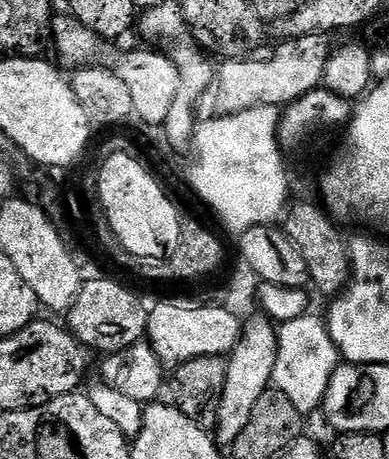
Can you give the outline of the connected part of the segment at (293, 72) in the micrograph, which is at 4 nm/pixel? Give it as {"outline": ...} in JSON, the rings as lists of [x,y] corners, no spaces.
{"outline":[[[307,35],[297,39],[285,39],[279,45],[281,47],[269,59],[249,57],[221,62],[221,67],[215,68],[206,93],[202,93],[200,98],[199,118],[221,119],[255,107],[283,109],[306,93],[317,90],[324,81],[326,61],[332,56],[333,44],[329,36]]]}

